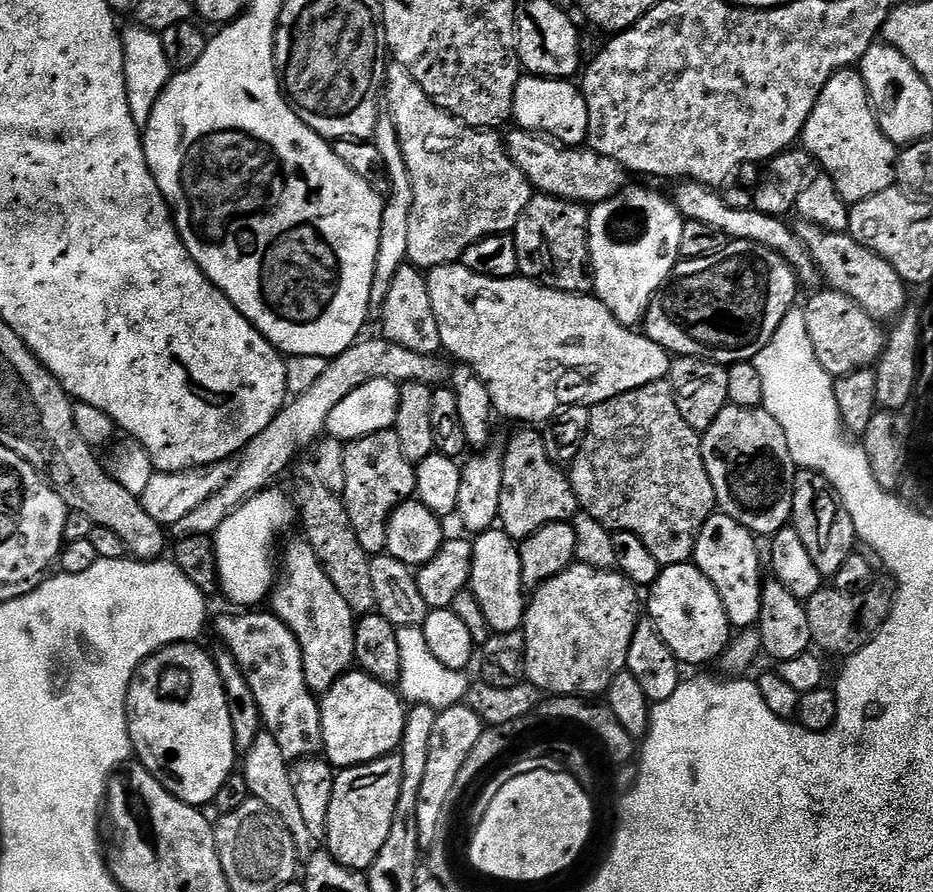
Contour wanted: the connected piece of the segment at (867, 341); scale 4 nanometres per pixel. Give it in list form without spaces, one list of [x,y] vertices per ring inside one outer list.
[[[831,290],[823,291],[814,293],[809,298],[808,305],[803,305],[802,308],[806,318],[806,330],[810,334],[810,342],[814,346],[814,354],[818,358],[818,362],[833,378],[857,372],[859,368],[875,365],[876,361],[880,359],[880,351],[884,349],[885,329],[880,329],[883,327],[878,321],[870,314],[866,314],[866,310],[862,310],[858,306],[858,302],[854,302],[846,294]]]

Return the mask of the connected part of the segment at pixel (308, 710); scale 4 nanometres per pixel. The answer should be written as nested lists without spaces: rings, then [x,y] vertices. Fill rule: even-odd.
[[[244,610],[239,614],[241,616],[218,617],[216,636],[219,643],[234,654],[234,662],[242,666],[242,674],[246,674],[246,682],[250,682],[254,698],[258,698],[263,731],[278,742],[289,762],[316,756],[324,746],[320,700],[306,686],[298,638],[271,611]]]

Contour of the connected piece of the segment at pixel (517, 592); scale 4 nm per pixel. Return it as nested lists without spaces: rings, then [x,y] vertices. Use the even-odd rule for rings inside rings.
[[[489,530],[479,533],[472,540],[472,578],[470,591],[478,598],[478,606],[482,606],[482,614],[486,614],[486,622],[493,633],[519,632],[524,627],[524,609],[526,607],[526,589],[522,578],[522,562],[519,558],[517,541],[512,540],[503,530]]]

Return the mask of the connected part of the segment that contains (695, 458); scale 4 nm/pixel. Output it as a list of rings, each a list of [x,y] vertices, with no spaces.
[[[666,378],[591,405],[584,440],[570,465],[572,489],[581,509],[612,532],[638,534],[661,566],[689,563],[696,536],[717,511],[714,486],[702,458],[701,439],[701,433],[695,432],[686,418],[682,418],[672,383]]]

